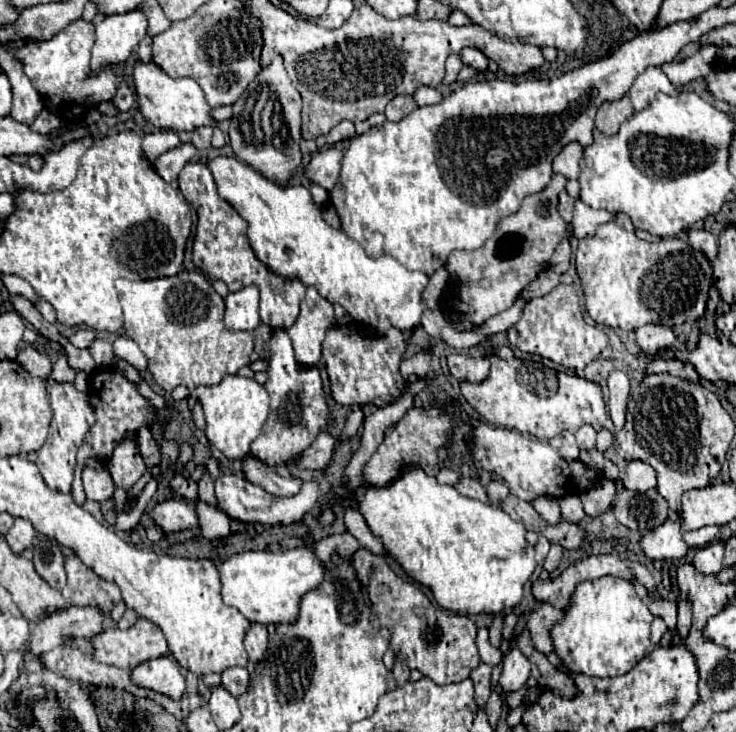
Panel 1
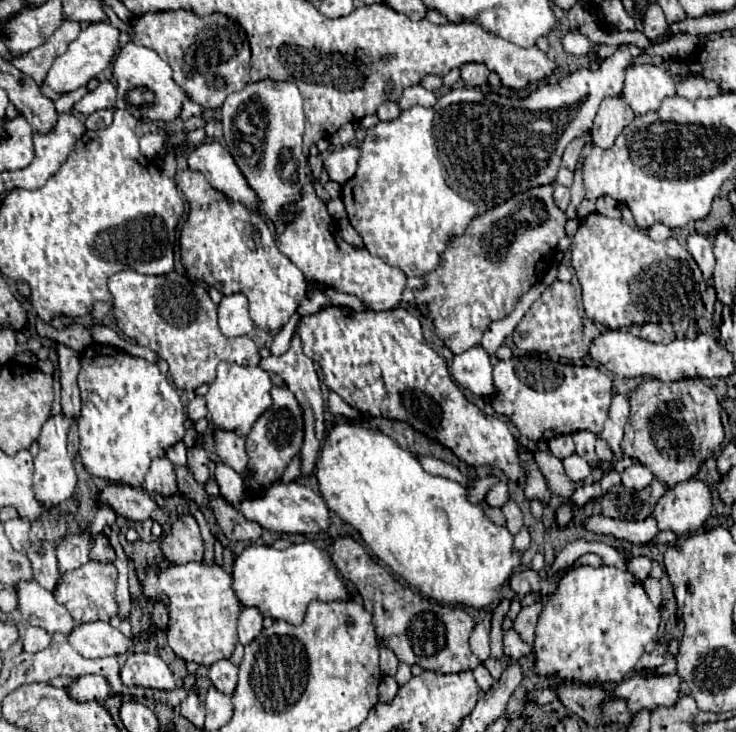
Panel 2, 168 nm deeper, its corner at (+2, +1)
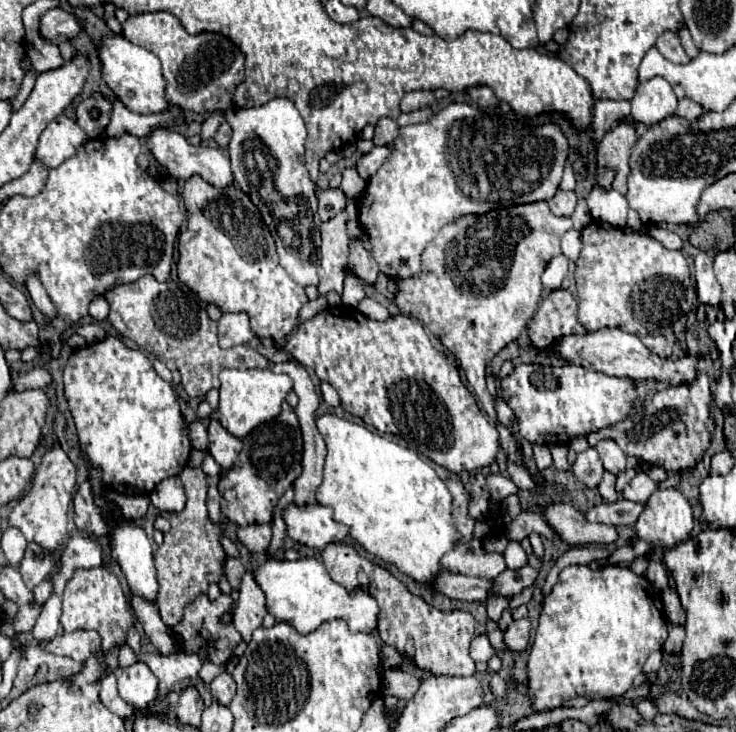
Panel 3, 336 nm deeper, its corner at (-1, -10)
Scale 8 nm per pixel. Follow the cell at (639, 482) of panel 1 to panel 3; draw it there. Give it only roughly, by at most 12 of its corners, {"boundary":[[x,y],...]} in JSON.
{"boundary":[[637,473],[623,489],[629,501],[645,503],[657,491],[657,483]]}

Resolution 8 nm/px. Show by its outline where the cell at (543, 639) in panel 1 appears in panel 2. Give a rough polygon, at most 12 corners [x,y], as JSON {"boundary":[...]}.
{"boundary":[[542,604],[520,610],[514,630],[528,644],[534,642],[534,628]]}

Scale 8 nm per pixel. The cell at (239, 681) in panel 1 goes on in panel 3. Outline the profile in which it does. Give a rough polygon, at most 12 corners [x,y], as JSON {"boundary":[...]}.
{"boundary":[[227,671],[211,681],[211,695],[221,705],[235,697],[235,681]]}

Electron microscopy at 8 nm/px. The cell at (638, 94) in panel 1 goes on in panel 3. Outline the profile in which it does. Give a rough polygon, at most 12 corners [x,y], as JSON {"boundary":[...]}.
{"boundary":[[663,77],[639,83],[631,119],[655,125],[677,97]]}

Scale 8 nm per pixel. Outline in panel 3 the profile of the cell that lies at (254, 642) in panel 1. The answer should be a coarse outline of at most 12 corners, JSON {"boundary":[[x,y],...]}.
{"boundary":[[251,573],[239,587],[233,625],[249,643],[263,625],[265,595]]}

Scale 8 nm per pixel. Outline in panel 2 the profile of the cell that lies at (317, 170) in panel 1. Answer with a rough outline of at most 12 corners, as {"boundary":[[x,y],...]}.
{"boundary":[[360,146],[332,150],[324,162],[330,180],[344,184],[356,174]]}

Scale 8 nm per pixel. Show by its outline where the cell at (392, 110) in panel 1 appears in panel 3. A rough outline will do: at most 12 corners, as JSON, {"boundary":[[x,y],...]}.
{"boundary":[[383,117],[375,125],[375,145],[389,145],[399,135],[397,121]]}

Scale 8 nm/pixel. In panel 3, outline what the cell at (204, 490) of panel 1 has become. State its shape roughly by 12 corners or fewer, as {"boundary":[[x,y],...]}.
{"boundary":[[247,525],[237,537],[251,553],[271,543],[271,525]]}

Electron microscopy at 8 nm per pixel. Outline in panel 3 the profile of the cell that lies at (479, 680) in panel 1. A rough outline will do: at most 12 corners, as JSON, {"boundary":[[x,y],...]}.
{"boundary":[[497,673],[491,675],[491,693],[501,699],[507,691]]}

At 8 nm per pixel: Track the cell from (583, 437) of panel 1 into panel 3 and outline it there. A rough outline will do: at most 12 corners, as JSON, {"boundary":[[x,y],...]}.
{"boundary":[[593,447],[579,453],[573,475],[597,487],[605,471]]}

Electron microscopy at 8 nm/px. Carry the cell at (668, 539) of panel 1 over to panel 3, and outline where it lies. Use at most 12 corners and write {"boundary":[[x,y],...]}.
{"boundary":[[565,503],[543,517],[569,545],[611,545],[613,525],[591,523]]}

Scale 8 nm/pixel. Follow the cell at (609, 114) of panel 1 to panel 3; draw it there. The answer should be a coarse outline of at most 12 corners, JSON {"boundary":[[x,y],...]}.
{"boundary":[[629,121],[597,145],[597,163],[617,171],[613,189],[627,191],[629,155],[637,141]]}

